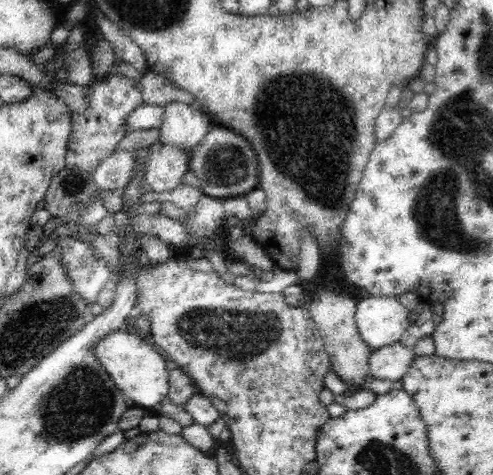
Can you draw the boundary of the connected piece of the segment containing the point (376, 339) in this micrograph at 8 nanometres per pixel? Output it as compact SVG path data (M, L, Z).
M360 297L355 319L360 336L371 351L400 341L410 325L408 310L397 297Z

